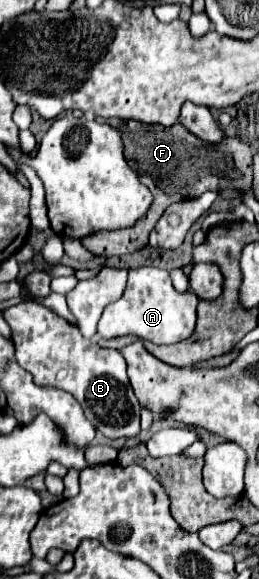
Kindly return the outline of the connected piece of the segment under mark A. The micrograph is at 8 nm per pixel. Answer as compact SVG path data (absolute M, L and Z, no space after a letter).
M139 267L129 271L127 289L123 297L109 307L105 307L97 335L103 339L137 335L143 341L151 341L155 345L173 345L185 341L195 331L197 321L197 295L185 291L177 293L171 285L169 271L157 267Z

